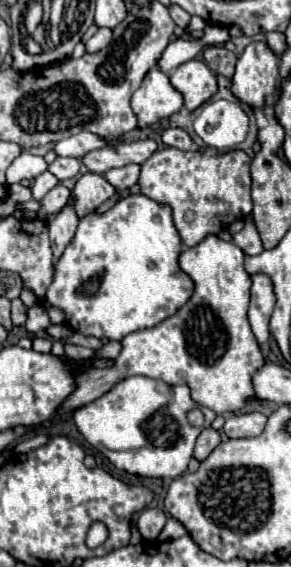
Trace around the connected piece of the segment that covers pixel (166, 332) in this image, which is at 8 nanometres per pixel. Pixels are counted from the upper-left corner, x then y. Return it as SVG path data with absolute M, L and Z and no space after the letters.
M208 235L198 247L184 249L180 267L196 285L194 295L182 305L176 315L164 319L152 329L142 329L122 339L122 351L110 369L80 369L74 373L76 389L58 407L58 419L66 421L72 411L104 395L114 383L126 375L144 375L162 379L168 385L186 383L192 399L212 411L240 411L246 399L254 397L252 375L262 367L264 357L250 331L248 303L250 303L250 275L244 271L244 253L238 245Z

